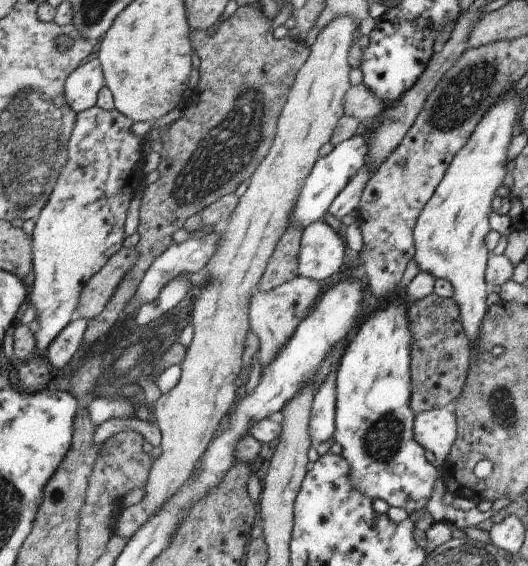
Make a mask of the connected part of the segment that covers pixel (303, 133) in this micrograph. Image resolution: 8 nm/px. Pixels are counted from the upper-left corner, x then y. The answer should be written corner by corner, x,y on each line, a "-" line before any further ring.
351,16
338,17
329,22
316,35
315,41
308,46
309,57
299,69
290,89
286,107
278,123
274,144
258,171
250,179
250,185
239,199
235,210
224,223
216,254
205,266
210,280
196,299
195,309
192,309
194,335
187,355
181,363
181,377
172,390
159,397
153,407
155,422
161,431
162,454
154,460
154,467
144,487
142,500
125,508
116,523
116,535
126,540
130,540
156,513
159,513
158,500
171,497
194,475
199,461
225,423
226,417
229,417
236,407
241,392
239,381
244,375
245,339
251,329
249,313
251,300
254,292
260,289
270,260
274,257
275,250
288,228
288,220
298,201
299,192
302,191
302,185
320,157
317,151
324,143
330,141
335,124
342,116
345,93
347,88
351,87
347,80
350,69
347,64
347,51
358,36
357,27
358,21

